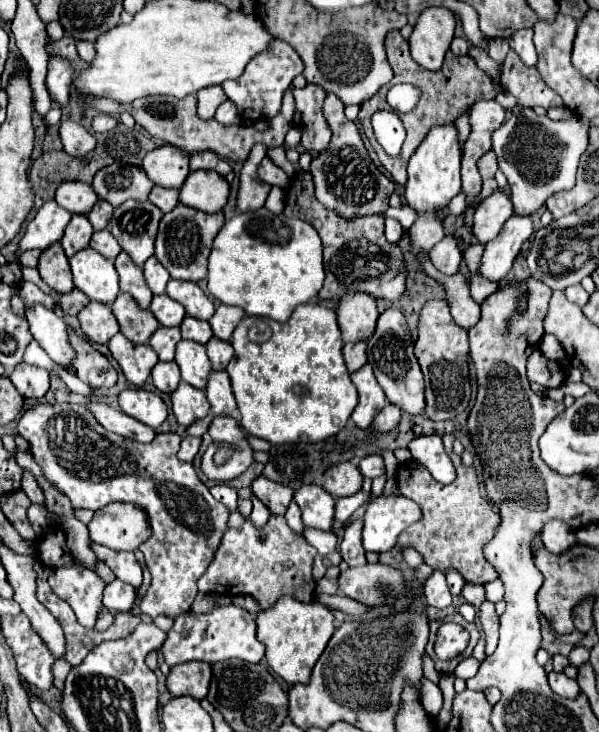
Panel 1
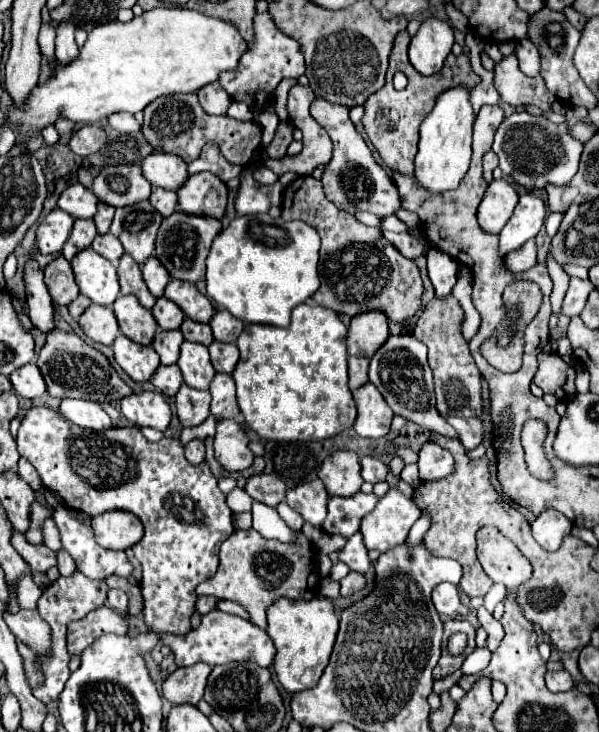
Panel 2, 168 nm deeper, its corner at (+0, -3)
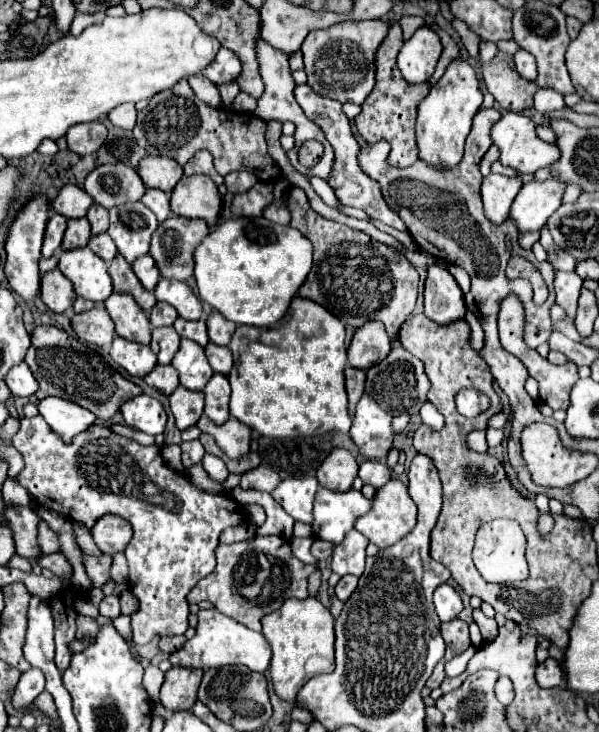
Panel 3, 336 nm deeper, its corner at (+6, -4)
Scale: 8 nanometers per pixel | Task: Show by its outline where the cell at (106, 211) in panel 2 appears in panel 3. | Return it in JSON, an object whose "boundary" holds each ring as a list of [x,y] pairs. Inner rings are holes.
{"boundary":[[[93,205],[89,211],[87,211],[87,219],[91,223],[91,233],[105,233],[107,227],[109,227],[109,213],[107,209],[103,209],[101,205]]]}

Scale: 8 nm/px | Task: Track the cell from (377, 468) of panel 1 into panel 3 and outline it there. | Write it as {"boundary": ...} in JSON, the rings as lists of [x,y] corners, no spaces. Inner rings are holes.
{"boundary":[[[363,461],[359,467],[359,477],[363,479],[363,483],[379,489],[391,479],[391,469],[379,461]]]}

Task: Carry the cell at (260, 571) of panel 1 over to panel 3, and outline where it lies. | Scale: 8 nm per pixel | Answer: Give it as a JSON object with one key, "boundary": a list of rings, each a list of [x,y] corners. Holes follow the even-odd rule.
{"boundary":[[[277,535],[255,537],[249,541],[219,545],[217,547],[217,567],[211,575],[201,579],[187,595],[189,603],[211,601],[217,611],[235,619],[237,623],[261,631],[261,617],[277,611],[287,599],[307,599],[309,597],[309,575],[315,571],[315,565],[301,563],[289,543]]]}

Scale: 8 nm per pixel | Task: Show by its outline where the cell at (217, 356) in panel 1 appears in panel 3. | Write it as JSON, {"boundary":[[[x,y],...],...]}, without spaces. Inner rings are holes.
{"boundary":[[[209,343],[205,347],[207,351],[207,357],[209,357],[209,363],[213,367],[215,373],[223,373],[227,375],[233,367],[233,357],[231,357],[231,351],[229,347],[221,347],[221,345],[215,345],[215,343]]]}

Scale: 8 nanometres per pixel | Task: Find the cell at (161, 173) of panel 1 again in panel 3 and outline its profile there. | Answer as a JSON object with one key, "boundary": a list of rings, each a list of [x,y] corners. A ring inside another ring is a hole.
{"boundary":[[[147,155],[139,161],[137,173],[141,175],[141,179],[147,187],[157,187],[165,193],[171,193],[173,187],[183,177],[183,169],[175,159],[151,157],[151,155]]]}

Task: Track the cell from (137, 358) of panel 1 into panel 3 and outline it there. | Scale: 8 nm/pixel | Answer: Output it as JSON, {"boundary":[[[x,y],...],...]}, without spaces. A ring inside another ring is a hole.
{"boundary":[[[117,337],[113,341],[111,357],[133,377],[145,377],[157,365],[157,355],[149,345],[127,341],[123,337]]]}

